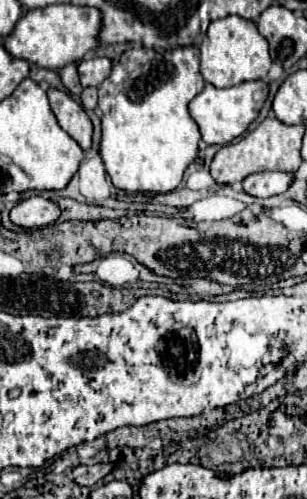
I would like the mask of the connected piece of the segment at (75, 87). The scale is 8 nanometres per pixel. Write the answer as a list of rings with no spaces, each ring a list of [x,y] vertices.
[[[67,64],[65,68],[61,68],[61,70],[59,70],[59,74],[61,74],[61,80],[63,80],[65,88],[67,88],[73,96],[79,96],[79,94],[81,94],[81,90],[83,90],[83,86],[81,86],[81,82],[79,82],[77,64]]]

